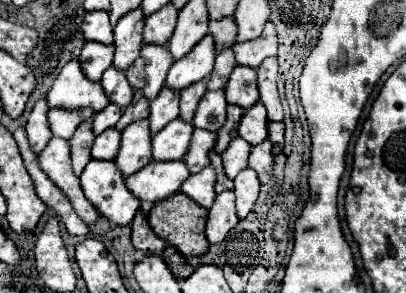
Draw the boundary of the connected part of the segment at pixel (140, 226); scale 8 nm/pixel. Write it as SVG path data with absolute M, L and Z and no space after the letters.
M138 209L130 227L132 227L132 245L134 245L134 249L140 249L144 255L162 255L166 243L152 231L146 213L142 213Z

